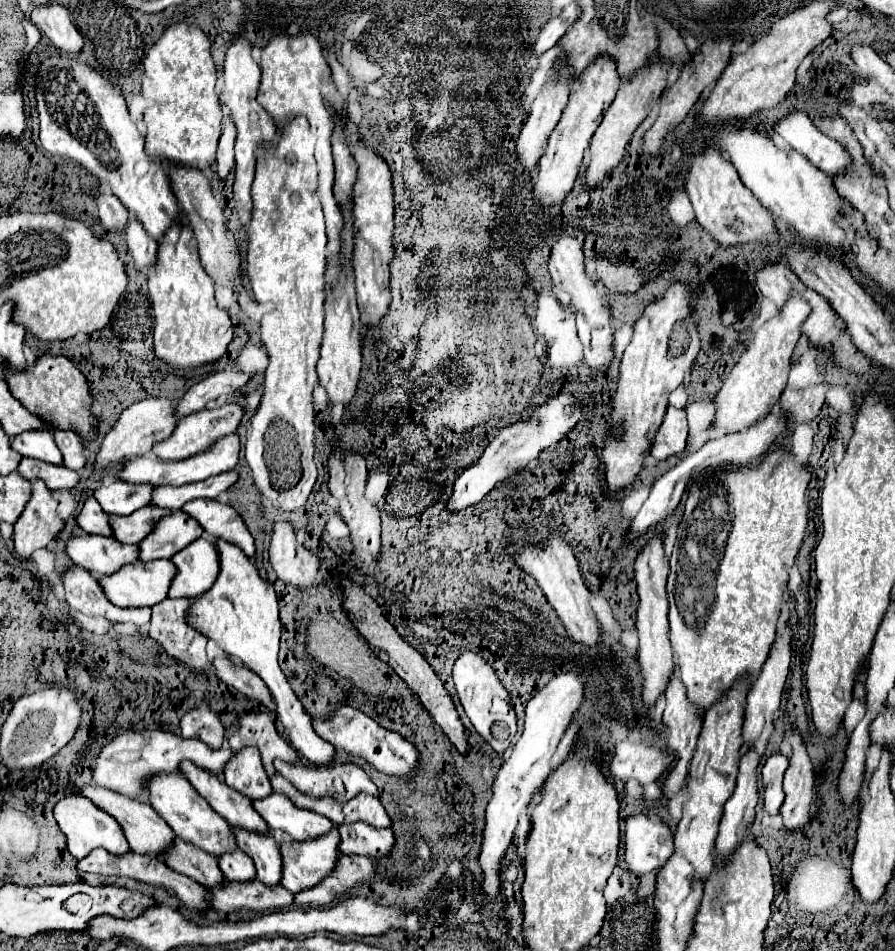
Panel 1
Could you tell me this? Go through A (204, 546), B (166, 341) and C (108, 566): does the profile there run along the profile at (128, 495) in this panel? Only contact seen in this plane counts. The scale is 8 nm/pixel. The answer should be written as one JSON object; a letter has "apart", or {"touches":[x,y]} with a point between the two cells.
{"A":"apart","B":"apart","C":"apart"}

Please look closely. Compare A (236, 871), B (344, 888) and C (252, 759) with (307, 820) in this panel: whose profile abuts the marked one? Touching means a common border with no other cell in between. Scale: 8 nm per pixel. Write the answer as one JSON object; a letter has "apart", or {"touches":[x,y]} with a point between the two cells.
{"A":"apart","B":"apart","C":{"touches":[263,798]}}

